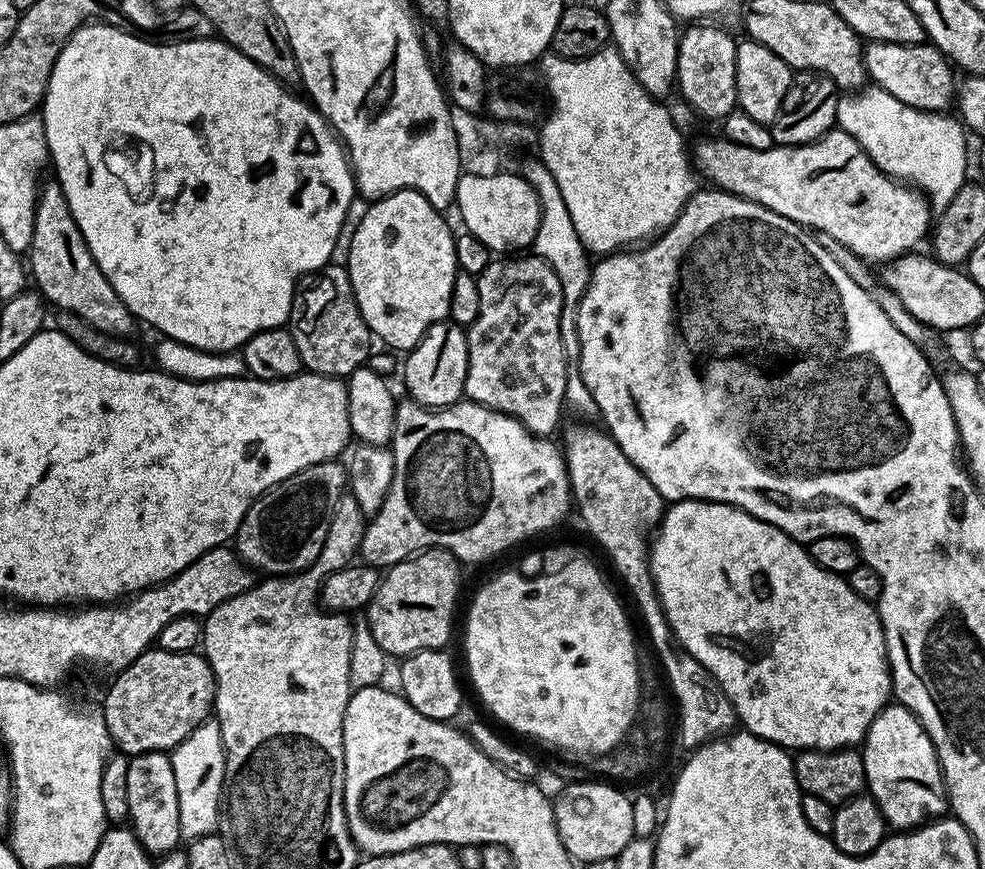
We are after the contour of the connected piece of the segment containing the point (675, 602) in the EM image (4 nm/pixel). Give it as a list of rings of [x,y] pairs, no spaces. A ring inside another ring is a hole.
[[[677,500],[665,511],[658,531],[650,540],[650,563],[652,580],[660,598],[660,609],[668,619],[675,643],[698,658],[702,666],[706,666],[709,674],[720,684],[721,690],[728,695],[739,723],[747,731],[789,750],[831,750],[863,745],[864,735],[870,730],[874,718],[890,703],[892,674],[888,671],[888,651],[880,613],[869,601],[858,598],[858,594],[850,590],[845,577],[822,570],[822,566],[810,558],[807,547],[801,541],[792,539],[772,524],[762,522],[732,504],[714,504],[711,500]]]

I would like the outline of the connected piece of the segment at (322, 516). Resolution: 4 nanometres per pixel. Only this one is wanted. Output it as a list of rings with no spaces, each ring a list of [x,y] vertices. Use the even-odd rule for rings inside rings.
[[[339,459],[324,460],[321,464],[315,464],[312,468],[278,482],[273,488],[262,493],[242,518],[240,528],[234,537],[236,555],[247,567],[257,573],[264,572],[260,574],[267,574],[269,577],[294,576],[298,572],[311,569],[312,563],[316,561],[326,542],[330,522],[336,515],[336,503],[340,496],[345,495],[347,482],[347,467]]]

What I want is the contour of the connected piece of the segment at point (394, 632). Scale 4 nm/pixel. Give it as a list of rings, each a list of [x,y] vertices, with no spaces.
[[[444,548],[421,550],[383,573],[366,607],[374,640],[389,657],[403,658],[427,648],[443,649],[452,636],[452,615],[460,592],[461,561]]]

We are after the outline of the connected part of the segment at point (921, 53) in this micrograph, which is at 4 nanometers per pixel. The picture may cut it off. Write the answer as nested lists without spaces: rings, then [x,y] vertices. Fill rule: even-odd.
[[[872,42],[864,48],[864,70],[867,79],[875,87],[886,90],[906,102],[906,106],[919,108],[921,112],[943,113],[953,107],[958,76],[947,56],[931,42],[922,44],[891,44]]]

